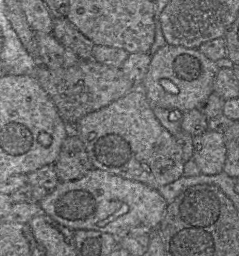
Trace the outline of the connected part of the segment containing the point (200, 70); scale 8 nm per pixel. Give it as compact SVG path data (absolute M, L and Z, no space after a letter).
M167 43L152 54L149 69L140 88L153 107L178 109L183 113L196 109L214 92L213 84L218 69L217 63L198 49Z

